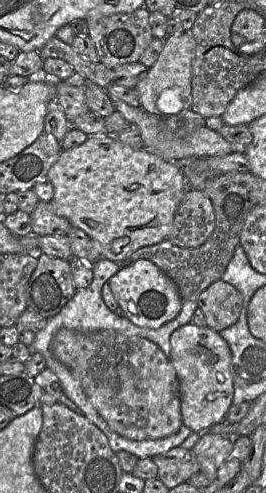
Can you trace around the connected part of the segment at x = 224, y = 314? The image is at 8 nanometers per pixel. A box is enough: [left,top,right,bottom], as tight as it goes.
[196,280,243,332]

